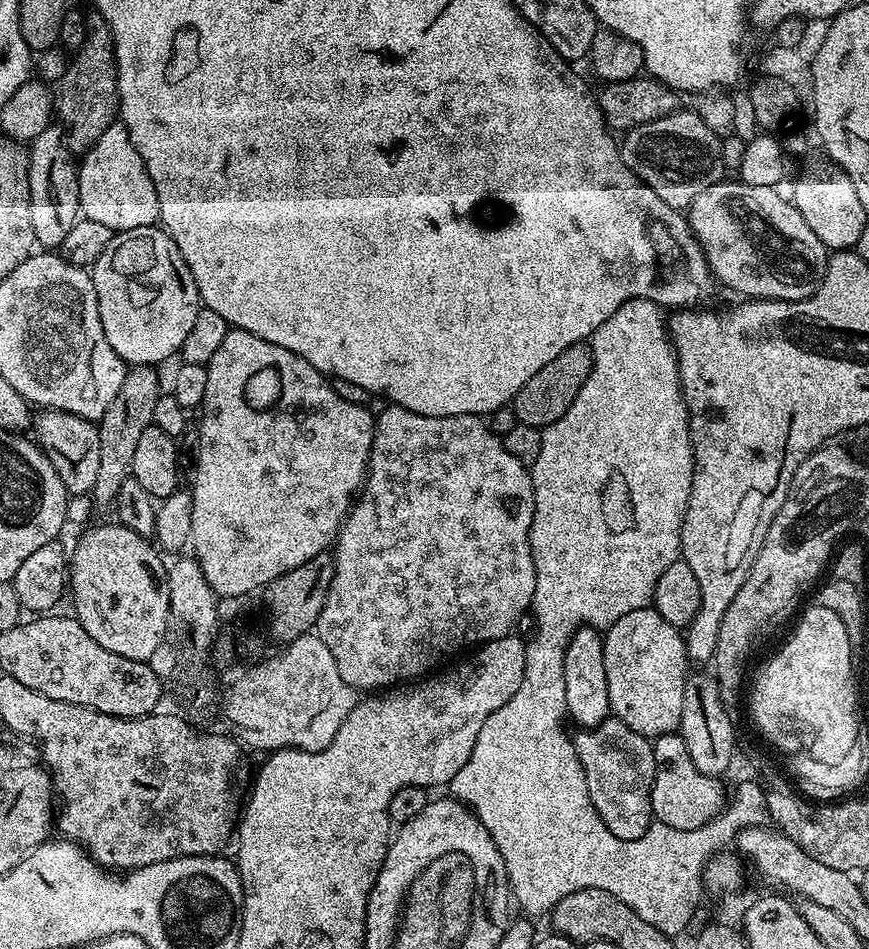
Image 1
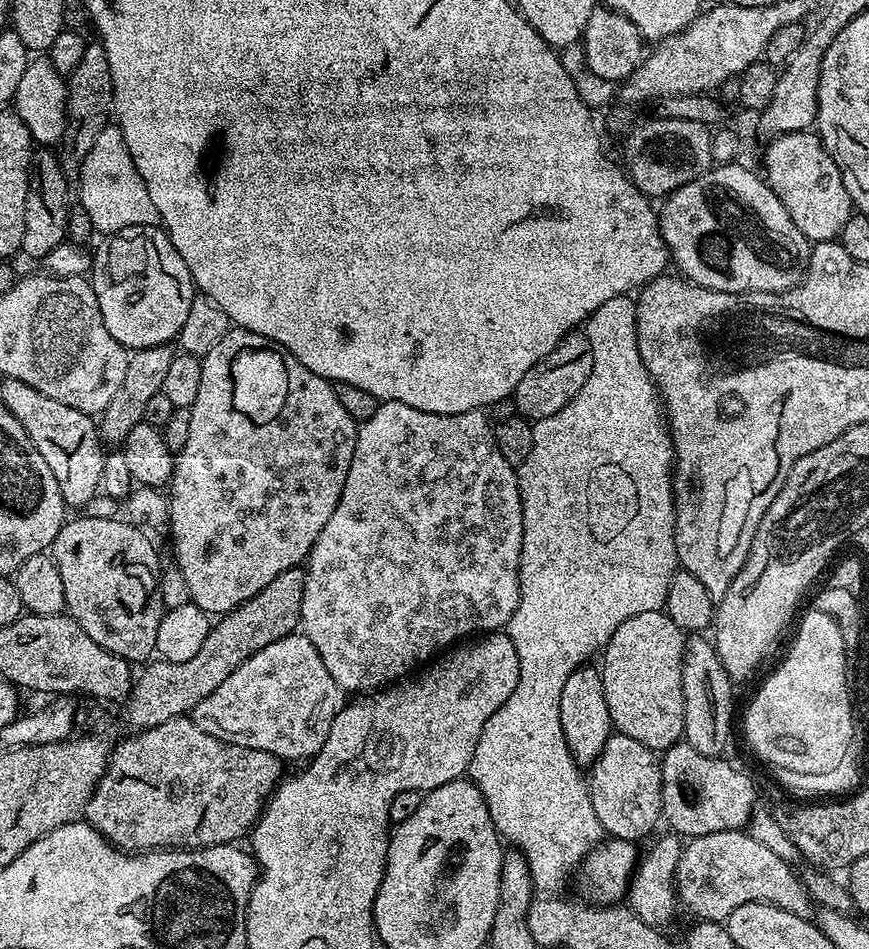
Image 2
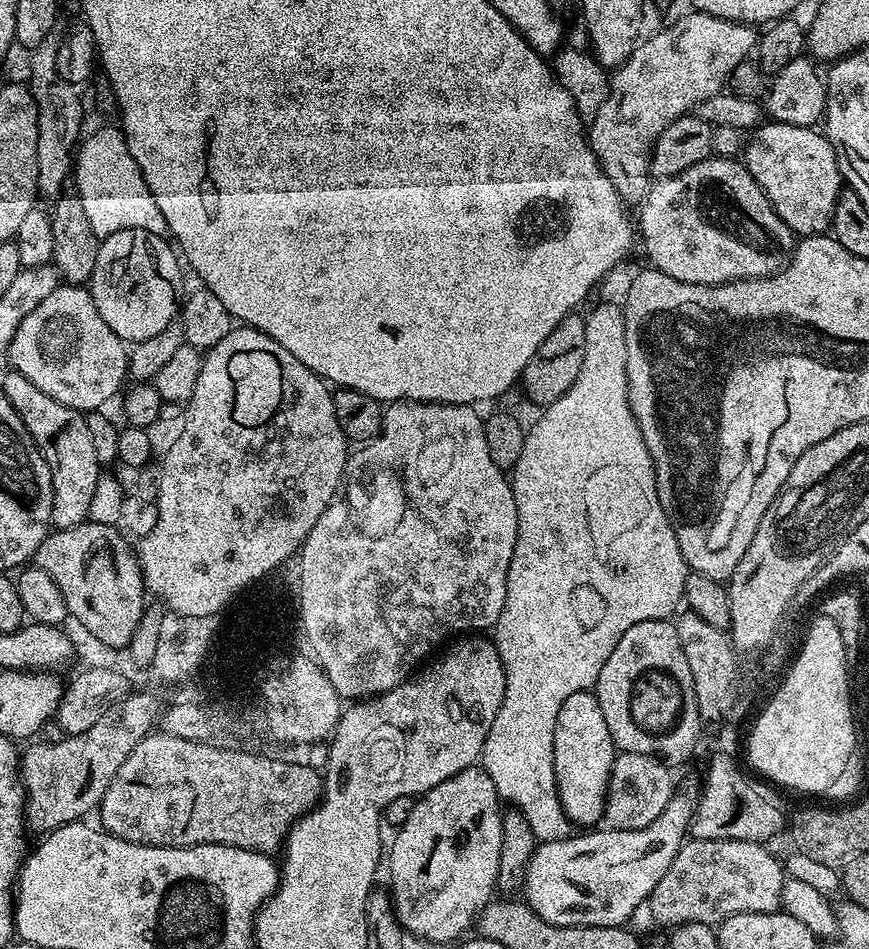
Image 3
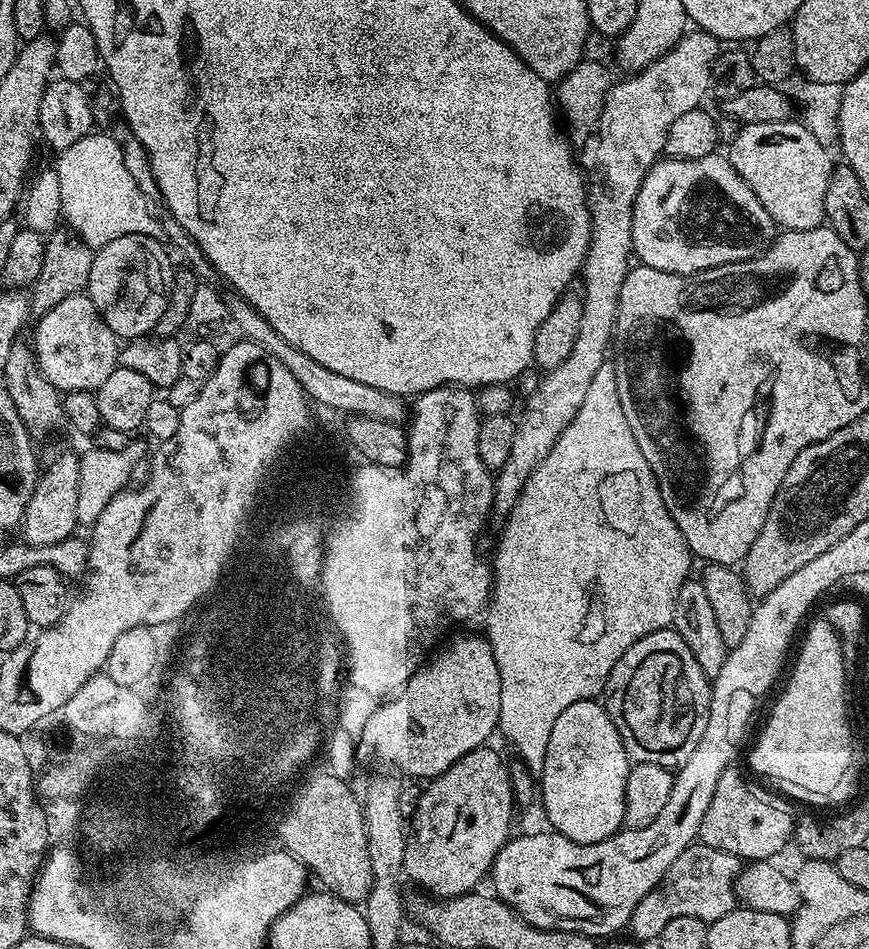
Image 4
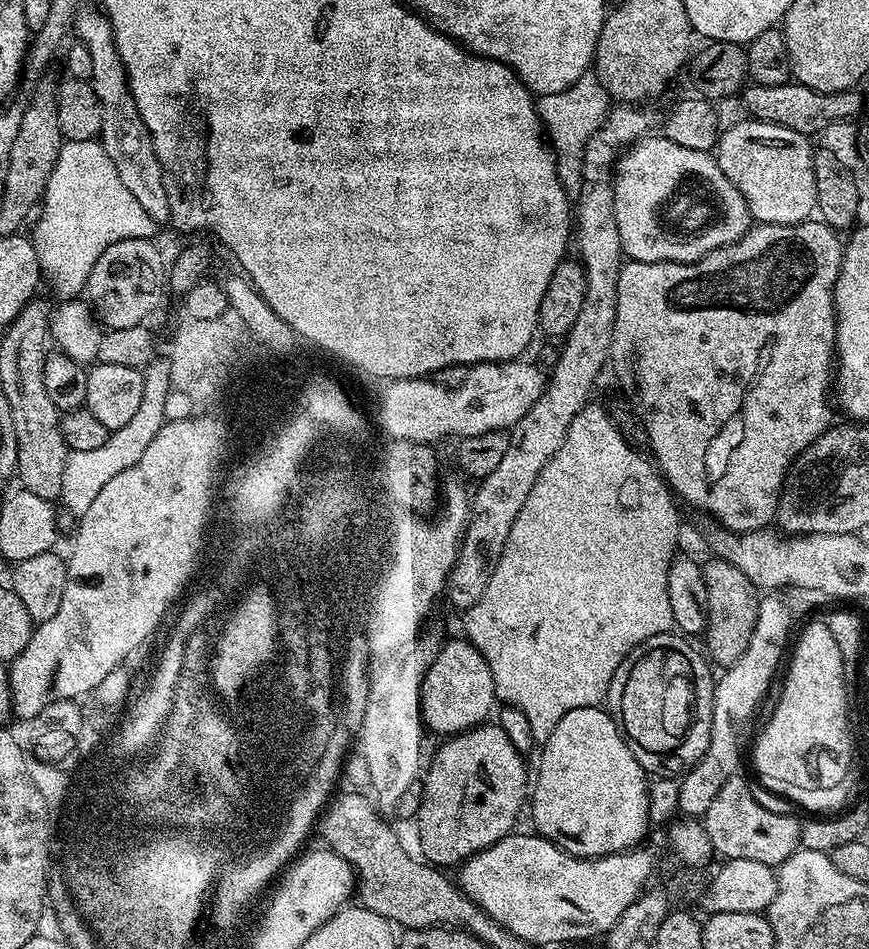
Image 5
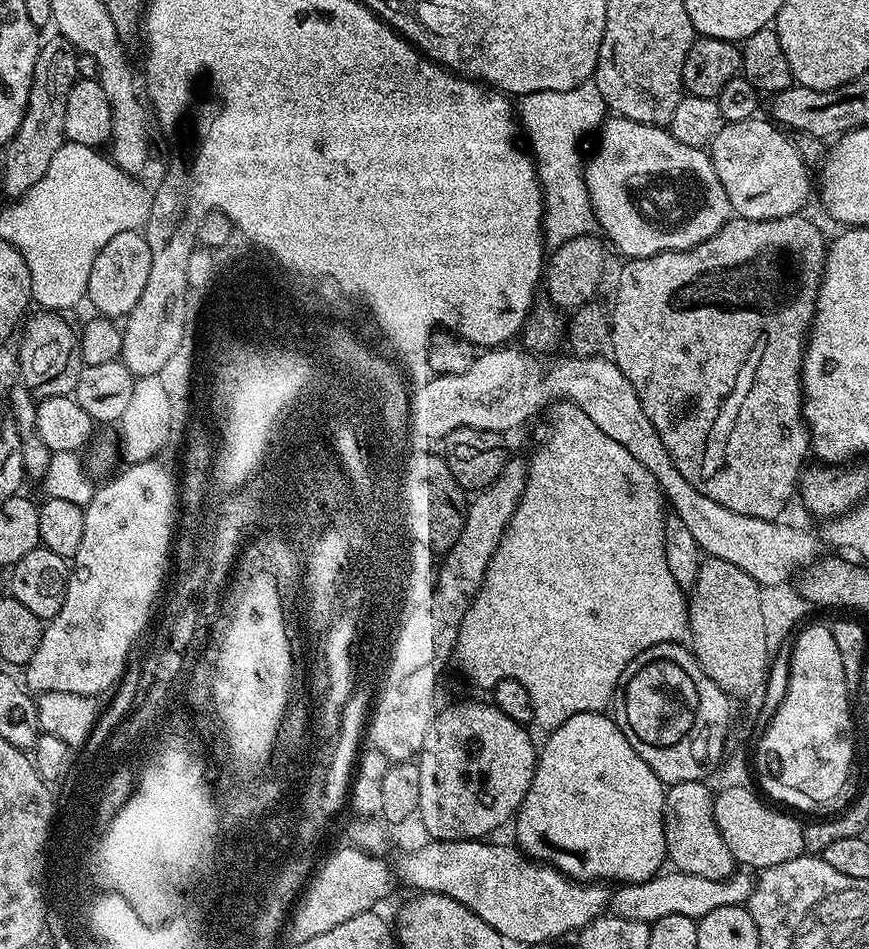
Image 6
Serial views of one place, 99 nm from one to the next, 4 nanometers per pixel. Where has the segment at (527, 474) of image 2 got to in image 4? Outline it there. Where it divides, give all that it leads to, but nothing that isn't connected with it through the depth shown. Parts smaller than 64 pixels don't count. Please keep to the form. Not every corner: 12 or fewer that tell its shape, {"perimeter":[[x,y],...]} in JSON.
{"perimeter":[[585,410],[503,521],[499,735],[672,627],[692,551],[626,418]]}

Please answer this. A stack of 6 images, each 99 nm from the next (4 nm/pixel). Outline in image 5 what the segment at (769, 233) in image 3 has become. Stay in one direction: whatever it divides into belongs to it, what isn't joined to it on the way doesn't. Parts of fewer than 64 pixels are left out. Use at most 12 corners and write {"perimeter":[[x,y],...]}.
{"perimeter":[[649,134],[614,173],[628,260],[692,264],[754,224],[712,152]]}

